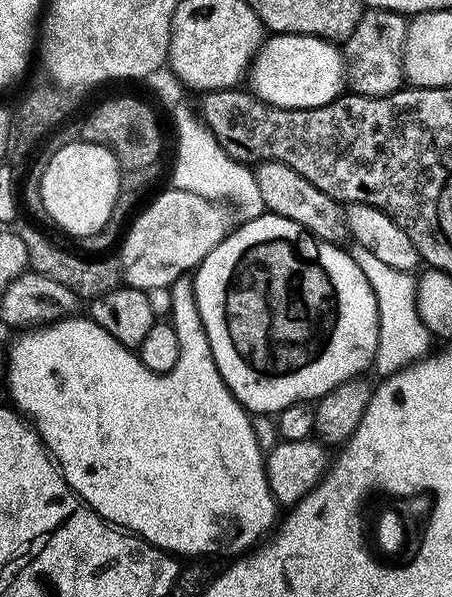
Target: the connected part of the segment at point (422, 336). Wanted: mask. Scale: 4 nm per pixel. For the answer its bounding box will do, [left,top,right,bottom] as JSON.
[350,244,432,377]

